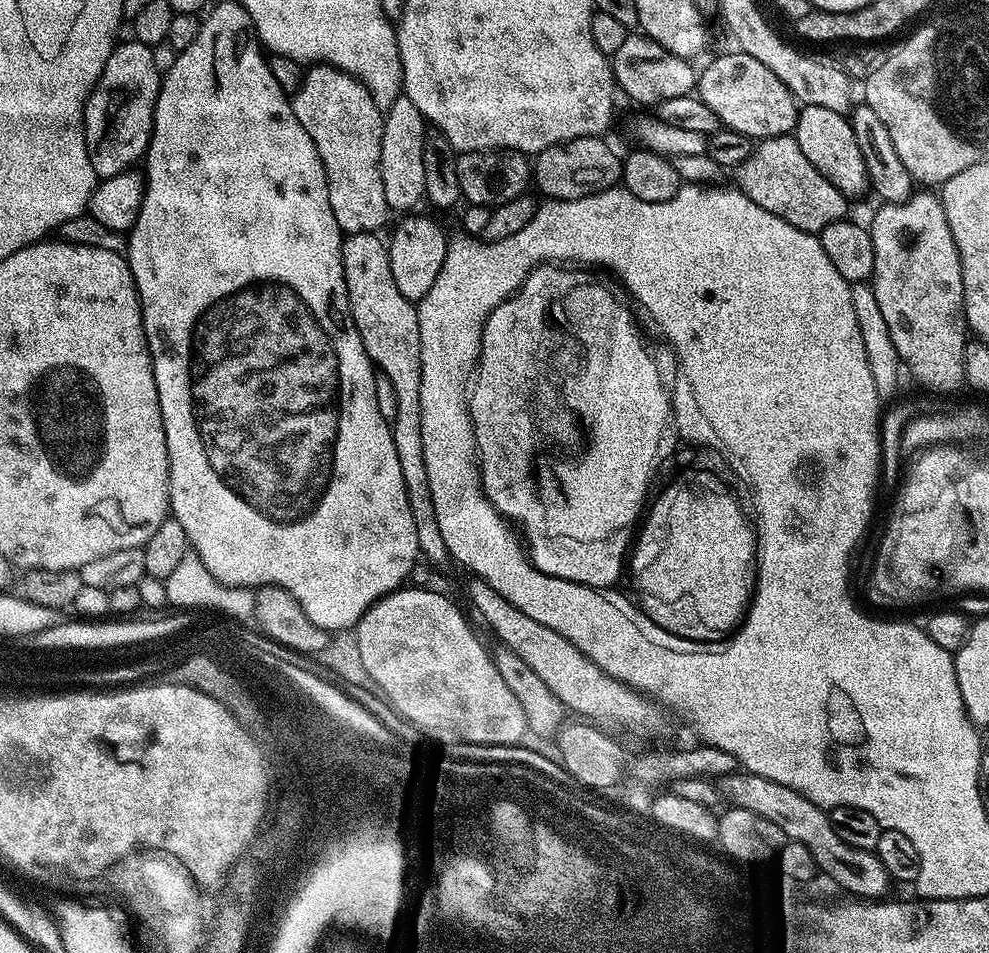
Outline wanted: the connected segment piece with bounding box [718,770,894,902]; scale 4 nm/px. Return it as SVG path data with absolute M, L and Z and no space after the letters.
M737 770L730 776L723 777L718 787L723 797L733 808L745 808L750 814L758 814L766 822L774 822L782 830L788 840L802 842L816 859L817 869L824 872L840 888L848 891L852 898L863 898L869 902L879 901L889 895L888 887L894 884L891 874L882 866L875 851L867 852L861 848L847 844L832 825L832 817L825 809L820 808L810 798L802 798L790 786L782 786L778 782L770 782L770 778L762 778L753 772Z

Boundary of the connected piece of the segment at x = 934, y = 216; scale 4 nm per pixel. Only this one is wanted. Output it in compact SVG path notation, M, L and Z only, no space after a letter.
M920 190L915 194L903 200L900 204L881 203L880 209L872 216L872 224L870 223L870 231L872 233L872 241L874 242L874 270L872 271L872 279L870 281L874 290L874 298L878 298L878 306L882 310L882 315L886 317L886 326L890 330L890 338L894 338L894 350L898 350L903 367L905 369L912 368L912 372L916 375L916 380L920 384L925 384L928 390L939 394L952 394L959 384L965 383L964 378L964 346L966 337L969 335L970 329L968 320L964 316L964 283L962 282L962 266L960 265L960 254L958 246L954 240L954 234L950 232L950 226L946 222L946 214L944 207L940 204L939 195L930 193L928 190Z

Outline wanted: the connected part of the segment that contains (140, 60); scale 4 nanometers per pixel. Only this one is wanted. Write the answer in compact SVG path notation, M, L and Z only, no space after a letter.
M128 38L125 44L117 43L104 63L102 78L96 80L95 88L82 105L82 134L86 138L89 165L97 177L129 171L139 160L141 163L148 151L162 79L162 68L156 65L152 52L155 51L149 45L135 38Z

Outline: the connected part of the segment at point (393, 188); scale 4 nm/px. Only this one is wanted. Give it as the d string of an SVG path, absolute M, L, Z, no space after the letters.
M401 94L386 110L380 169L389 211L398 211L399 214L413 211L413 207L425 199L425 146L428 143L426 130L428 131L427 120L408 96Z

